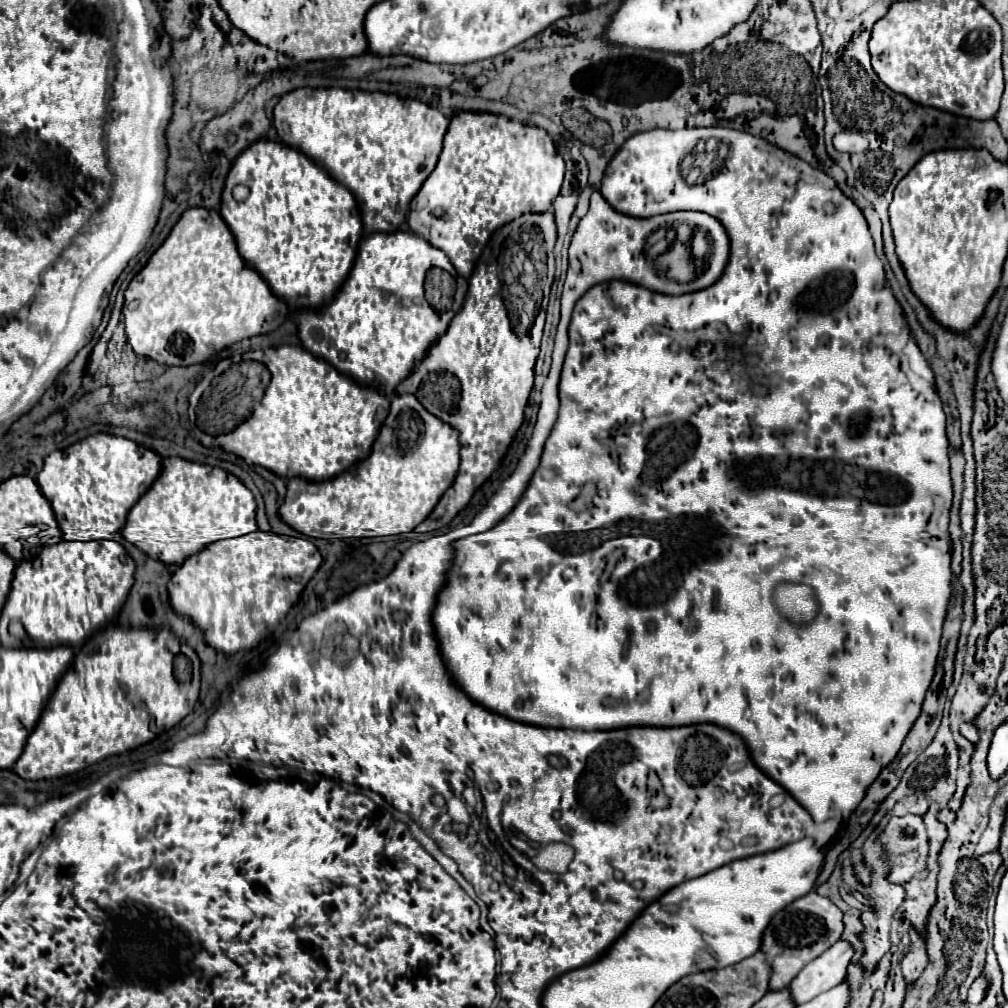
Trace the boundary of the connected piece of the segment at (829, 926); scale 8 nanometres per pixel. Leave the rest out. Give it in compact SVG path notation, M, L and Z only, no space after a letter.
M809 892L807 896L789 904L769 922L761 950L769 956L773 966L773 976L769 982L771 990L781 990L791 984L791 980L799 974L799 970L809 964L813 958L821 956L829 946L833 946L843 934L843 912L825 896L817 892Z

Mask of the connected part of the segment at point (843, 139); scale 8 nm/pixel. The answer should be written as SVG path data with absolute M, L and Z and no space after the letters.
M839 132L833 136L833 146L839 150L839 152L865 152L869 148L869 142L865 136L861 136L859 132Z

